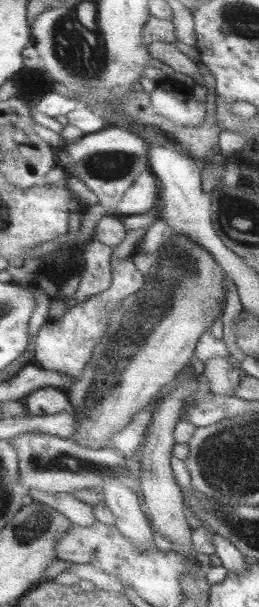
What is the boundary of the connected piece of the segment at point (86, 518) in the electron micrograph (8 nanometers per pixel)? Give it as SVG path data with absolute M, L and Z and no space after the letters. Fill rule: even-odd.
M32 489L30 496L36 499L35 501L51 506L53 509L58 509L76 525L92 526L98 521L95 517L95 509L90 507L88 503L82 503L80 499L74 497L70 492L46 493L46 491Z

